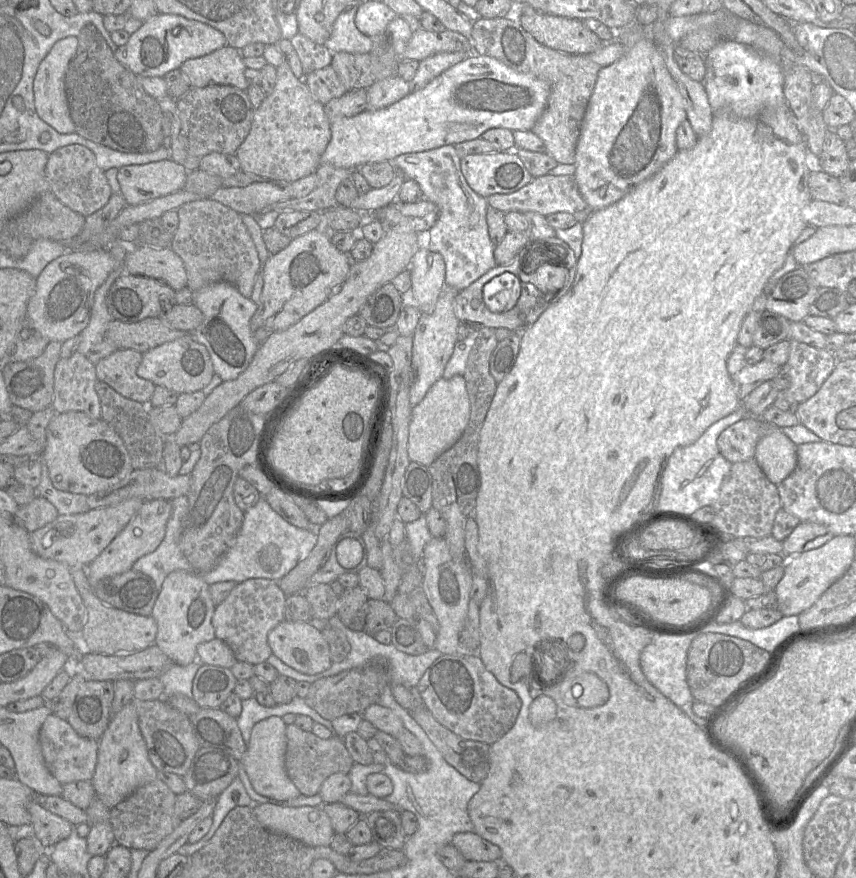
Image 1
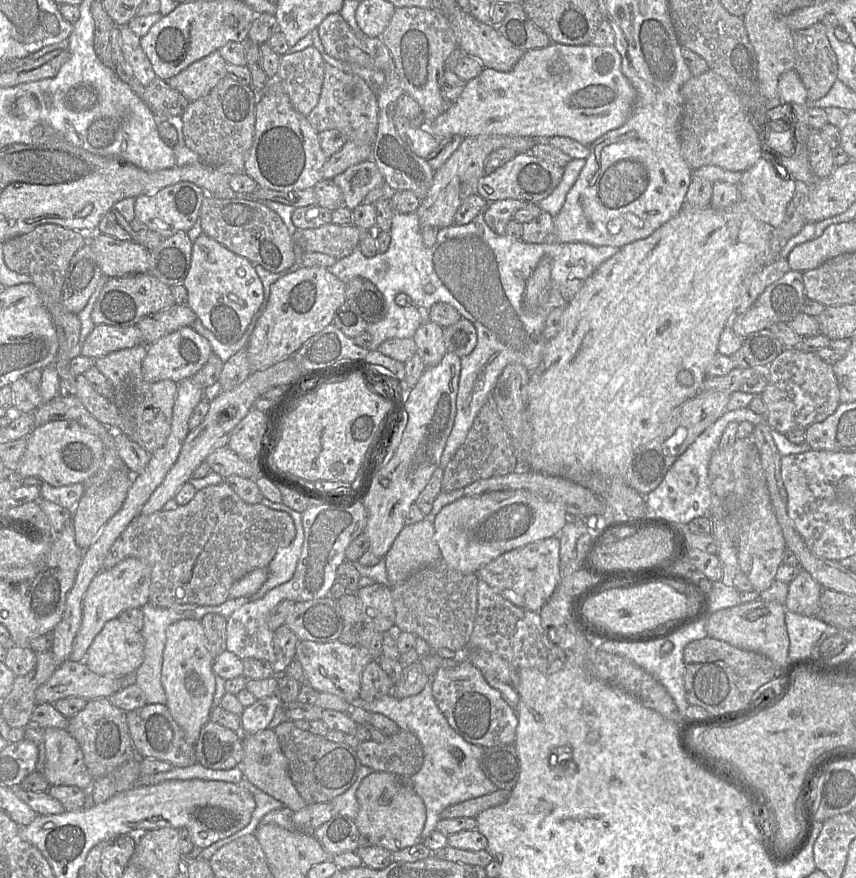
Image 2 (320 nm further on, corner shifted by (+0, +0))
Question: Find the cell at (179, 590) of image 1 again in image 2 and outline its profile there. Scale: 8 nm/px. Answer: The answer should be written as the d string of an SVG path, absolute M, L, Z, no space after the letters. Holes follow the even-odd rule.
M182 619L167 627L161 683L167 697L166 706L173 719L184 731L186 741L195 746L202 727L210 720L215 693L212 656L201 621Z

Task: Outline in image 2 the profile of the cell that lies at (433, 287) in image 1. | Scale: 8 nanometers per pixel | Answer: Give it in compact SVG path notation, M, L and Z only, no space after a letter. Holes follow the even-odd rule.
M428 319L416 330L413 340L426 368L438 365L447 352L443 328Z

